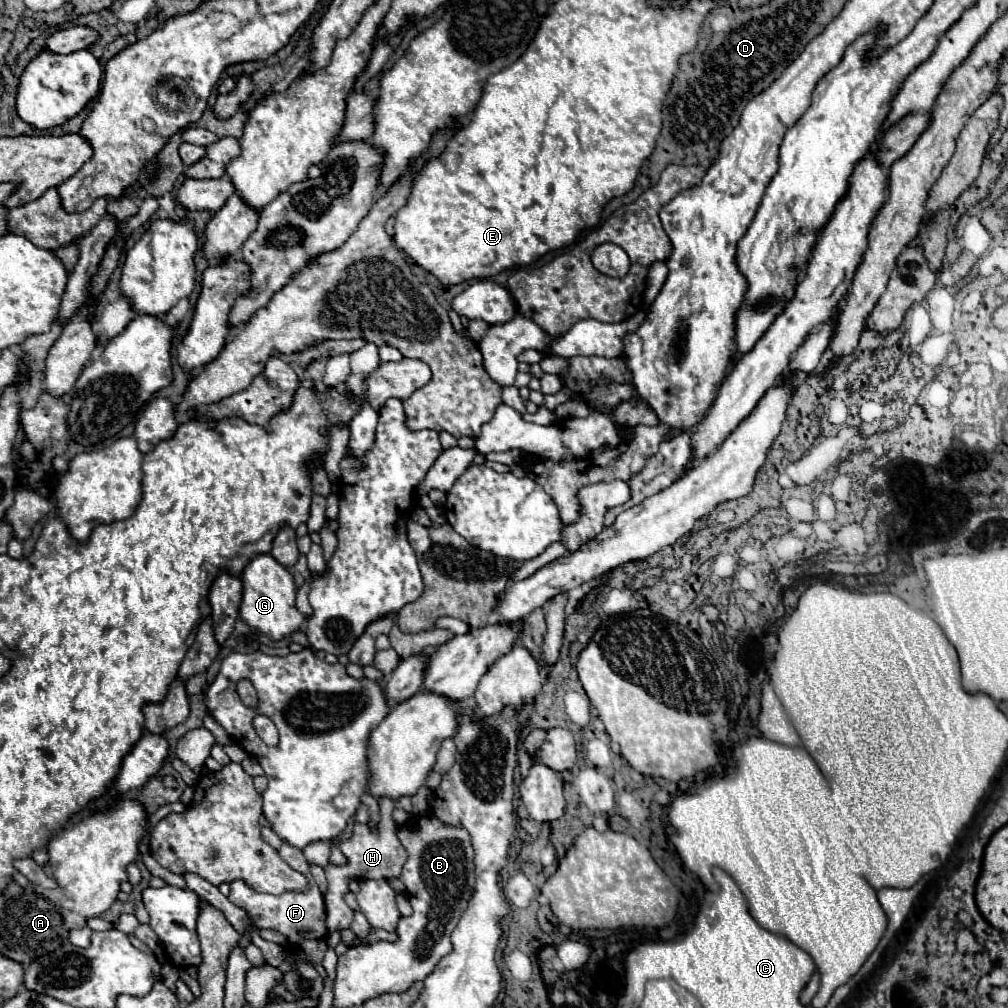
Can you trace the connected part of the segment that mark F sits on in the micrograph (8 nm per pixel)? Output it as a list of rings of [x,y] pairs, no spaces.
[[[284,843],[282,849],[280,849],[280,857],[294,871],[302,873],[308,879],[308,885],[310,885],[308,891],[304,891],[304,893],[300,893],[300,891],[284,891],[282,895],[266,895],[266,893],[250,891],[250,887],[246,887],[246,883],[234,881],[230,885],[228,899],[234,905],[250,911],[250,915],[254,917],[254,921],[258,923],[260,929],[276,929],[276,931],[284,933],[288,937],[286,949],[296,951],[304,939],[324,939],[326,937],[326,909],[324,909],[324,899],[322,899],[322,895],[318,891],[318,885],[316,885],[314,877],[310,875],[310,867],[308,867],[302,851],[298,851],[296,847],[290,847],[288,843]]]

